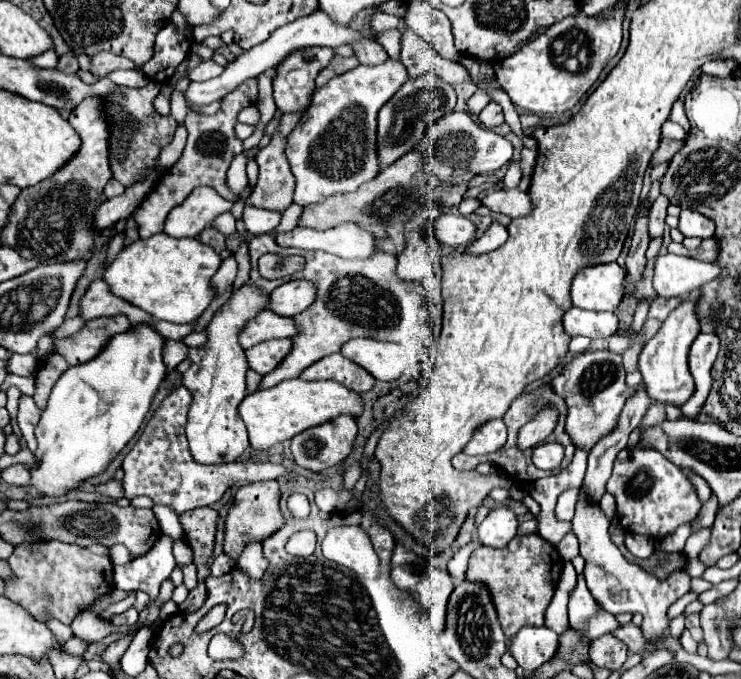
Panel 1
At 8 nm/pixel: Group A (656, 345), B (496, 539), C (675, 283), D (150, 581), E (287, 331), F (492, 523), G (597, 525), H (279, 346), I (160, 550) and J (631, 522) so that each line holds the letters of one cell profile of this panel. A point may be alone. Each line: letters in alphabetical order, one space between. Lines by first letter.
A
B F
C
D I
E
G
H
J

